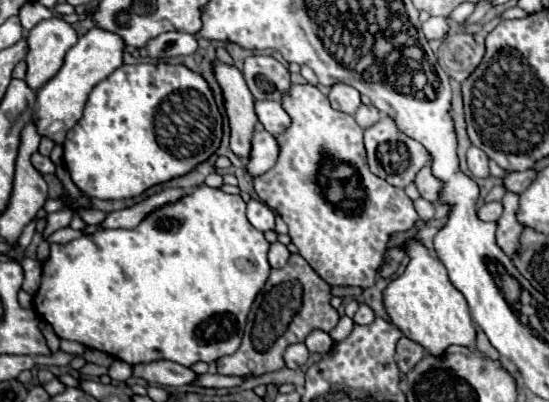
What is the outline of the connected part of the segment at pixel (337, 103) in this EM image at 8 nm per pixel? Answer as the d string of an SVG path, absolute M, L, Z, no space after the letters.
M334 85L328 93L328 101L336 111L354 115L360 107L360 93L350 85Z

